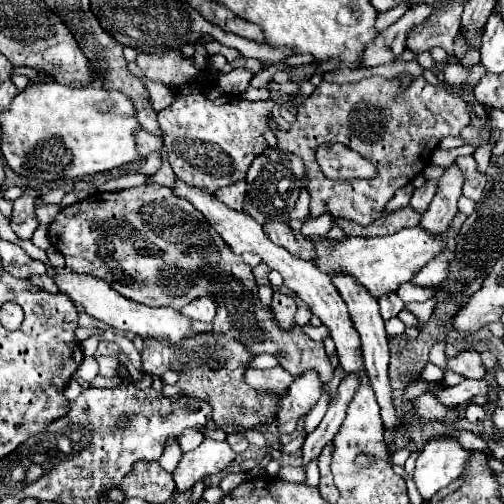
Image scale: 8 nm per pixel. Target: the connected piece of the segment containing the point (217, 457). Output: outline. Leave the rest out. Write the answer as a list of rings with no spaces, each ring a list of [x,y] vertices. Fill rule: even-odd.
[[[205,437],[205,441],[197,449],[183,453],[177,469],[173,471],[175,487],[179,491],[187,491],[201,477],[221,473],[235,457],[237,453],[229,447],[227,441],[213,441]]]

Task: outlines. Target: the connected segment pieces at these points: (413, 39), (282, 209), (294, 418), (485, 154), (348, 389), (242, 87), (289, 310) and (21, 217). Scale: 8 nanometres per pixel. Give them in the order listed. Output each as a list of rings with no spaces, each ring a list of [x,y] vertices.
[[[447,7],[445,13],[431,13],[425,23],[413,27],[407,37],[407,49],[413,53],[423,53],[433,47],[443,47],[445,51],[453,51],[453,39],[457,37],[457,23],[461,23],[463,7]]]
[[[267,147],[249,167],[247,175],[247,197],[245,197],[245,213],[253,215],[257,223],[267,221],[285,221],[293,207],[297,205],[299,191],[305,189],[305,165],[303,161],[279,147]]]
[[[315,371],[297,377],[291,389],[281,397],[281,411],[277,415],[279,433],[293,433],[301,417],[305,417],[321,397],[321,383]]]
[[[485,143],[485,145],[479,145],[477,151],[475,151],[475,161],[477,161],[477,171],[479,173],[485,173],[487,167],[489,167],[489,161],[491,161],[491,149],[493,149],[493,143]]]
[[[349,377],[339,385],[339,395],[337,399],[331,403],[331,407],[327,409],[323,421],[319,423],[319,427],[305,439],[305,445],[301,449],[301,457],[303,457],[303,467],[309,465],[311,459],[315,459],[321,449],[333,441],[333,437],[337,435],[343,419],[345,419],[345,407],[349,403],[349,399],[353,397],[353,391],[357,387],[357,377]]]
[[[235,68],[227,74],[220,74],[217,85],[225,94],[242,94],[247,90],[253,76],[254,74],[247,69]]]
[[[275,291],[275,293],[273,293],[273,303],[271,303],[271,307],[273,307],[271,313],[275,315],[279,327],[291,329],[291,325],[295,325],[293,315],[295,315],[295,311],[297,311],[297,305],[295,305],[293,297]]]
[[[25,189],[25,195],[15,201],[13,215],[11,215],[11,229],[19,239],[31,239],[33,231],[37,229],[39,221],[35,217],[35,199],[41,193],[35,189]]]

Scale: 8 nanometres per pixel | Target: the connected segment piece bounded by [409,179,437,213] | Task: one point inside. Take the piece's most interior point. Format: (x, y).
(422, 197)

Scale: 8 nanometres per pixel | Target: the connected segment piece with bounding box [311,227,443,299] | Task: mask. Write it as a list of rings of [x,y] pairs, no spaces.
[[[423,227],[401,229],[385,237],[347,237],[341,241],[323,241],[315,247],[311,259],[319,271],[327,275],[351,275],[375,299],[395,293],[401,283],[425,267],[439,251],[443,251],[443,235],[429,235]]]

